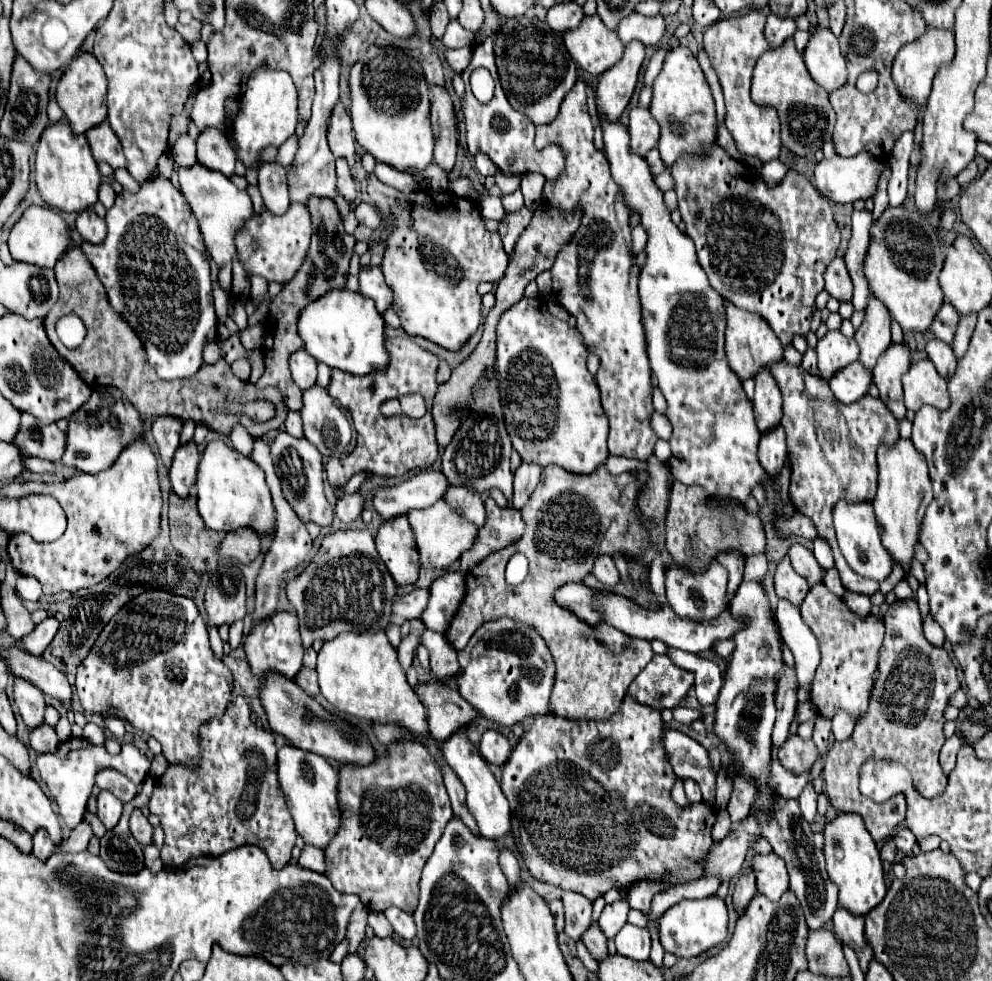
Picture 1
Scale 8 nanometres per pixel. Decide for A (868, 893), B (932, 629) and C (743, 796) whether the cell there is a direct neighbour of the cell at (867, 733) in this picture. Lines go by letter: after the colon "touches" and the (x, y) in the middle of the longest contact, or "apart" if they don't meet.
A: touches (862, 824)
B: touches (928, 639)
C: apart

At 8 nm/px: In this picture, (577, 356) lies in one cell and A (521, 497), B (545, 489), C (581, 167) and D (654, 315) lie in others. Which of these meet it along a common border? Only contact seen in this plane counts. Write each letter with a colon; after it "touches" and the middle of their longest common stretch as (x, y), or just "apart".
A: touches (534, 462)
B: touches (573, 472)
C: touches (605, 414)
D: apart

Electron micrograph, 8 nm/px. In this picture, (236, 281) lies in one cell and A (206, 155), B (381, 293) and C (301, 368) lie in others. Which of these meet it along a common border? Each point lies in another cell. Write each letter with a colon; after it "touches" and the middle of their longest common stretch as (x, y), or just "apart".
A: touches (213, 170)
B: apart
C: apart

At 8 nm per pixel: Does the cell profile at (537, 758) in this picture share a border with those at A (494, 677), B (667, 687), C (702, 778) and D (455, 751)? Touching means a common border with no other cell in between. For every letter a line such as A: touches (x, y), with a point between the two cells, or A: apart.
A: touches (542, 714)
B: touches (642, 703)
C: touches (667, 755)
D: touches (509, 806)

